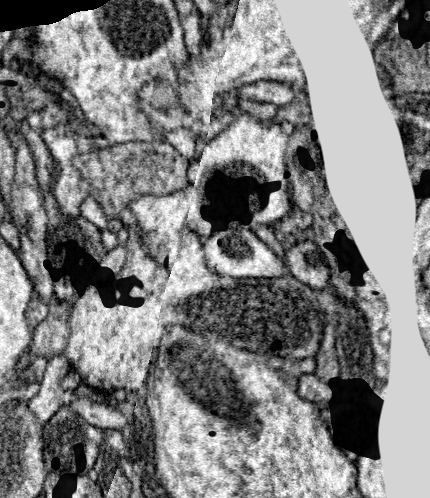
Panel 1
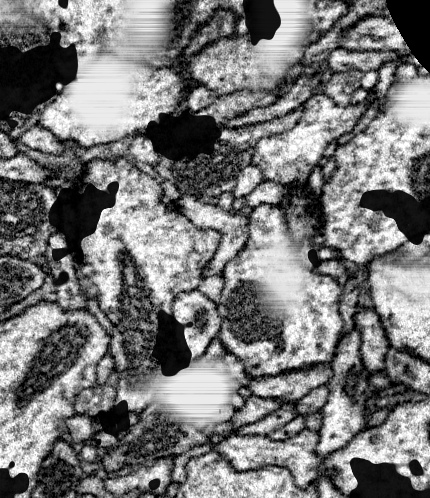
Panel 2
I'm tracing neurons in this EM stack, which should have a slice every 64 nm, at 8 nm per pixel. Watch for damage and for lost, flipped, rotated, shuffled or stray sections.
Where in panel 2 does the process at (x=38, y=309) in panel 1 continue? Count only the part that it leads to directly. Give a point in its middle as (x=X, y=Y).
(x=144, y=149)

